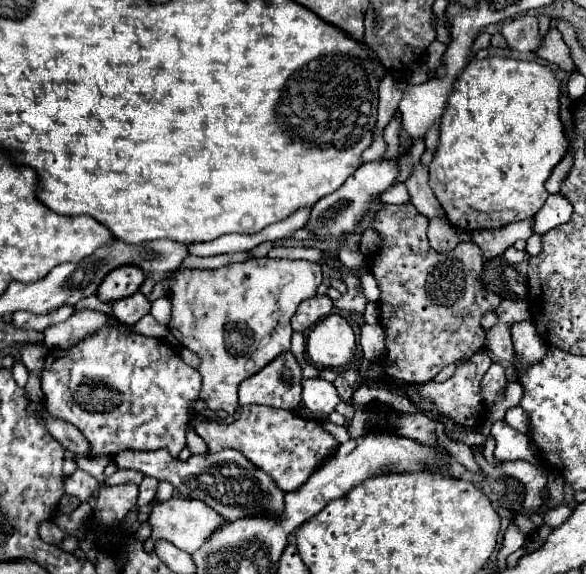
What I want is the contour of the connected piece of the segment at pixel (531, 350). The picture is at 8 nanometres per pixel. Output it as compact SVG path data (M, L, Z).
M532 319L514 323L510 327L510 333L512 333L512 341L514 341L516 355L520 359L520 365L530 365L544 357L546 345L542 343L540 333L536 331L536 325Z

